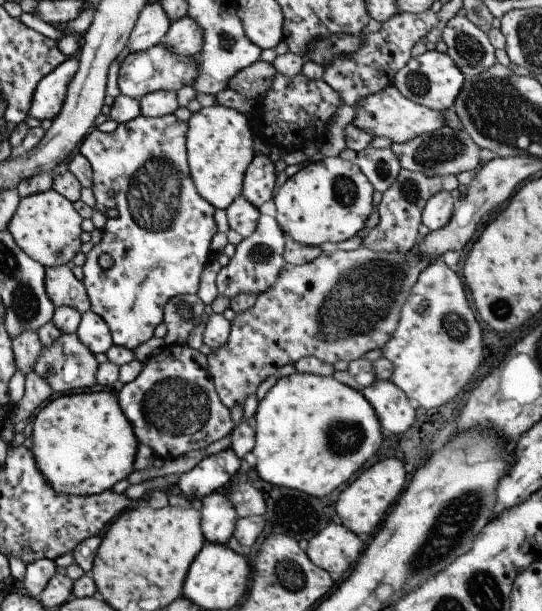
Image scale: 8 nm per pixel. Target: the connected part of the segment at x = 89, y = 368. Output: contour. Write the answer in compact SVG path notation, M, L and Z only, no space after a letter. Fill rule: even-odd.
M75 333L59 335L52 346L42 347L41 354L34 364L32 370L35 371L47 384L53 392L69 392L77 388L87 388L95 385L95 373L98 364L95 362L93 353L77 338Z

